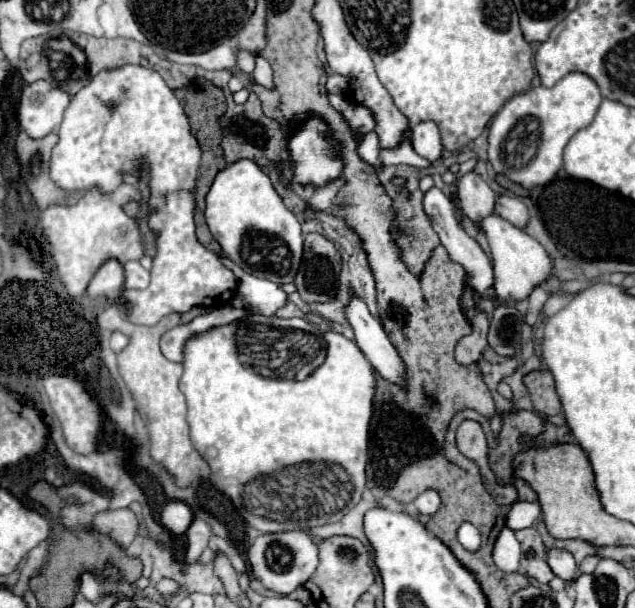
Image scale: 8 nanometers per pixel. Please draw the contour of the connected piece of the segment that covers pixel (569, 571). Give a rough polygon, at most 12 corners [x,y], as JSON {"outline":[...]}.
{"outline":[[548,549],[546,561],[554,575],[576,579],[578,565],[570,551]]}

